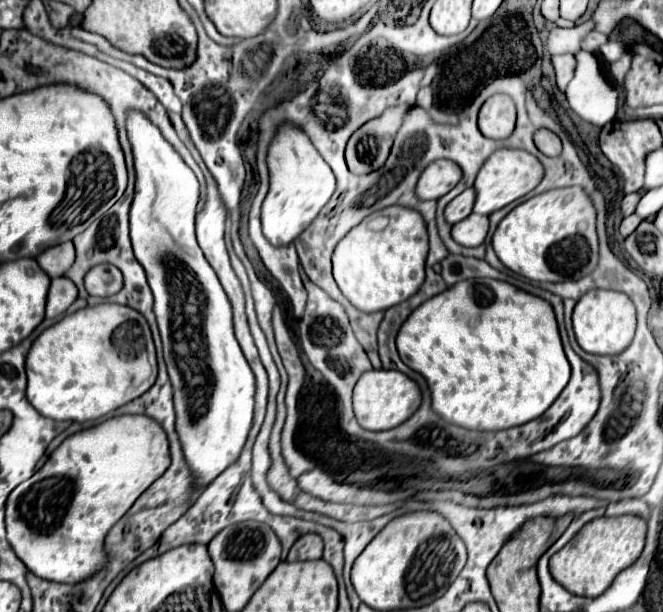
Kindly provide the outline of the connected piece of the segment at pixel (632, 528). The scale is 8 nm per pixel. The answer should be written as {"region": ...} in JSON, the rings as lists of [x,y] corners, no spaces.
{"region":[[[601,516],[587,522],[559,552],[549,560],[553,578],[577,596],[599,596],[603,594],[613,578],[641,556],[647,536],[647,522],[641,516]]]}

